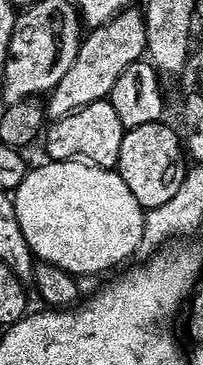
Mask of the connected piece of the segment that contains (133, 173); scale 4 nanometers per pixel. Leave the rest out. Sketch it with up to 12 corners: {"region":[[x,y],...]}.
{"region":[[155,120],[127,129],[115,171],[145,210],[186,173],[181,135]]}

